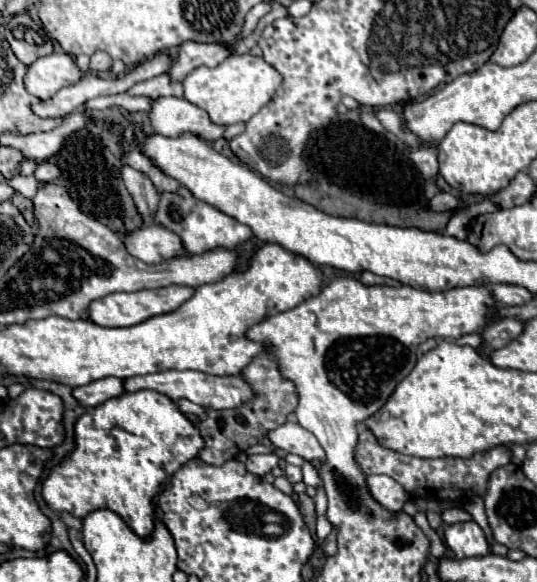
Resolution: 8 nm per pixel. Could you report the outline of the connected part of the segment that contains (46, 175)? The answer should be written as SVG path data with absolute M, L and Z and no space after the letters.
M41 162L41 164L35 168L33 176L37 178L37 182L53 182L53 180L59 178L59 170L57 170L57 166L53 166L53 164L49 164L49 162Z

